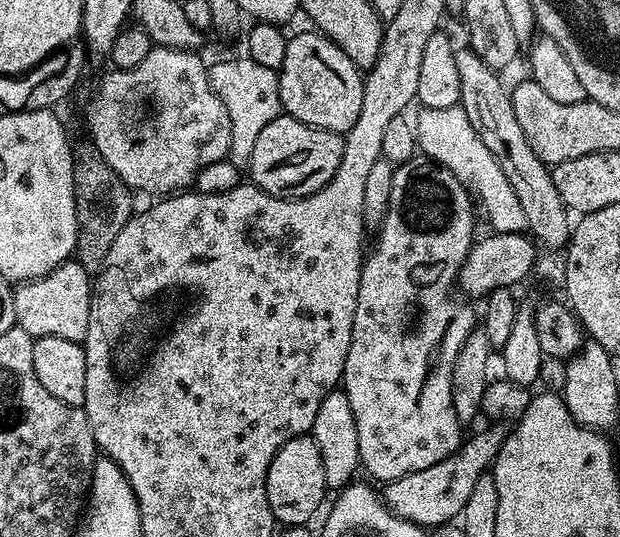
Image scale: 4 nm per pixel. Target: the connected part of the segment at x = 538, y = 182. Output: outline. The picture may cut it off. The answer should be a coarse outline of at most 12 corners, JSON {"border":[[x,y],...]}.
{"border":[[456,49],[459,106],[525,212],[526,233],[562,251],[573,218],[513,112],[509,86]]}

